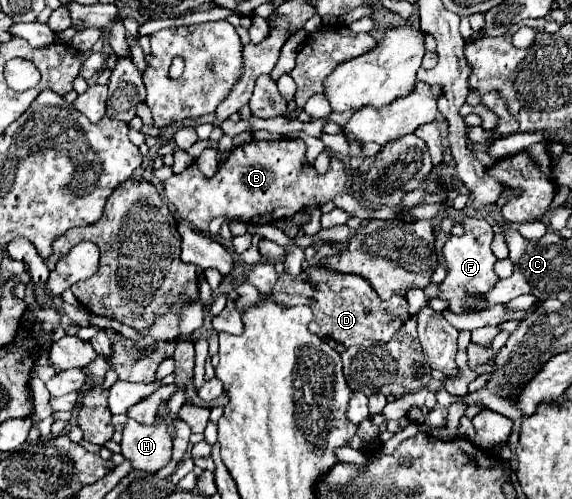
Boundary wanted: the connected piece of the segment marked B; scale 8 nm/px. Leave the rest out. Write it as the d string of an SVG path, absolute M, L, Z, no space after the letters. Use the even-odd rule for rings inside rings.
M284 139L284 141L250 141L242 147L238 147L224 163L220 163L218 173L212 179L206 179L196 165L190 165L184 173L170 177L164 181L164 193L168 201L174 205L180 219L188 221L196 231L206 233L208 225L214 217L230 217L238 219L242 223L270 223L284 217L294 217L304 207L314 207L316 203L324 205L332 201L334 195L340 195L346 191L348 171L342 161L332 159L330 169L326 175L318 175L316 169L306 161L306 145L302 139Z

